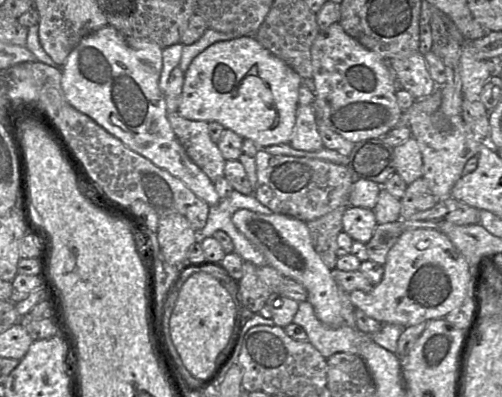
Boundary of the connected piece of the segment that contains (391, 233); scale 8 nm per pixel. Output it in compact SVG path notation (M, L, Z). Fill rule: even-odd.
M401 219L378 224L371 239L365 244L367 259L384 264L391 247L404 232Z

